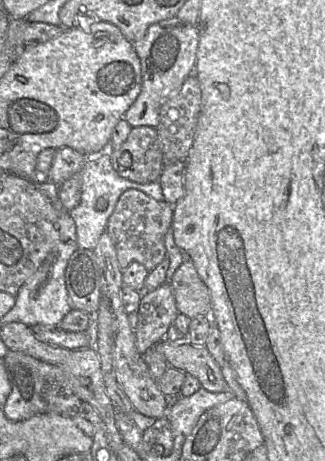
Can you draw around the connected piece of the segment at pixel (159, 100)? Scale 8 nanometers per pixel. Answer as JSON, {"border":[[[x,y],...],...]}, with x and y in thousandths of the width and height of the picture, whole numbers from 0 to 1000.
{"border":[[[545,35],[462,54],[446,78],[412,93],[434,137],[437,184],[425,210],[382,247],[385,260],[406,275],[483,278],[495,232],[557,191],[569,171],[600,156],[609,100],[606,59]]]}

